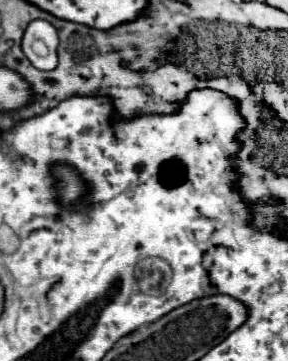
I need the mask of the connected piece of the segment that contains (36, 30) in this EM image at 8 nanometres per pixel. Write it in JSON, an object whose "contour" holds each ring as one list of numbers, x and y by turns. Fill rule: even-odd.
{"contour":[[33,21,23,37,23,53,33,63,33,67,51,71,57,67,57,31,47,21]]}

